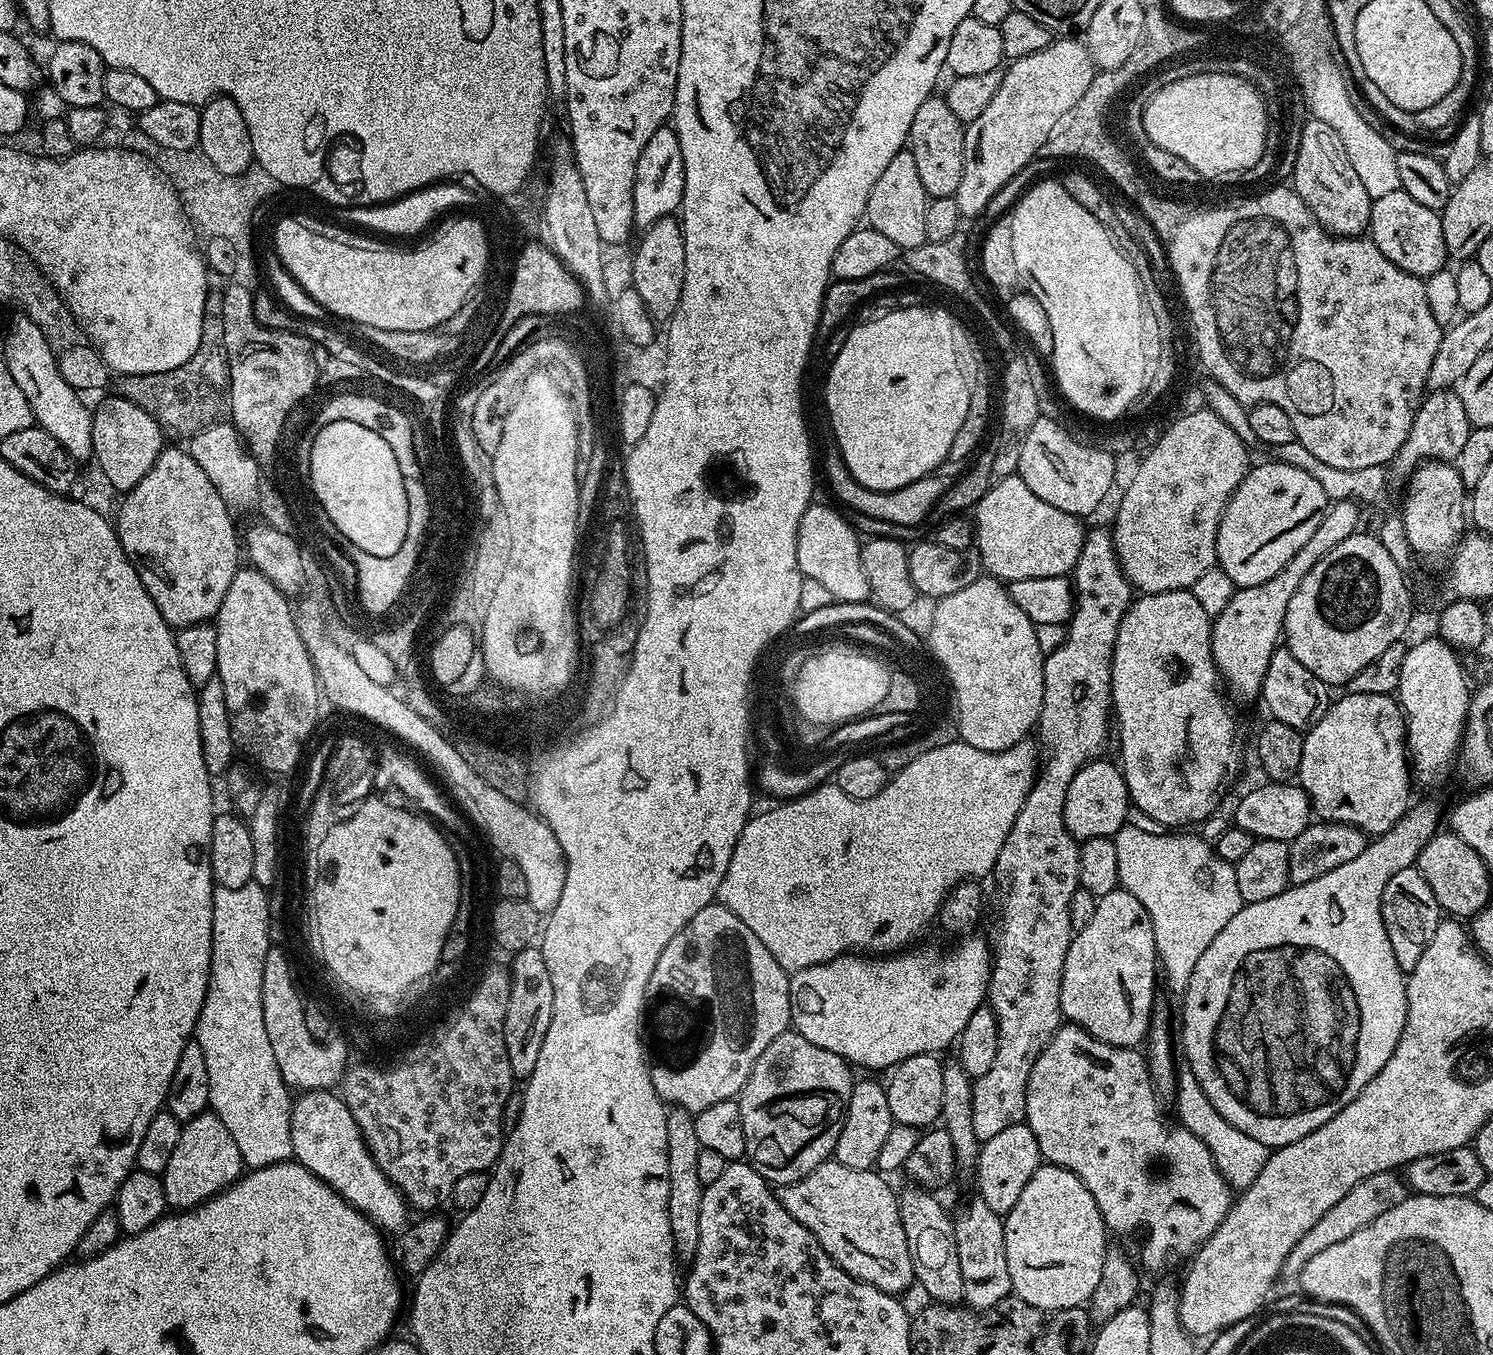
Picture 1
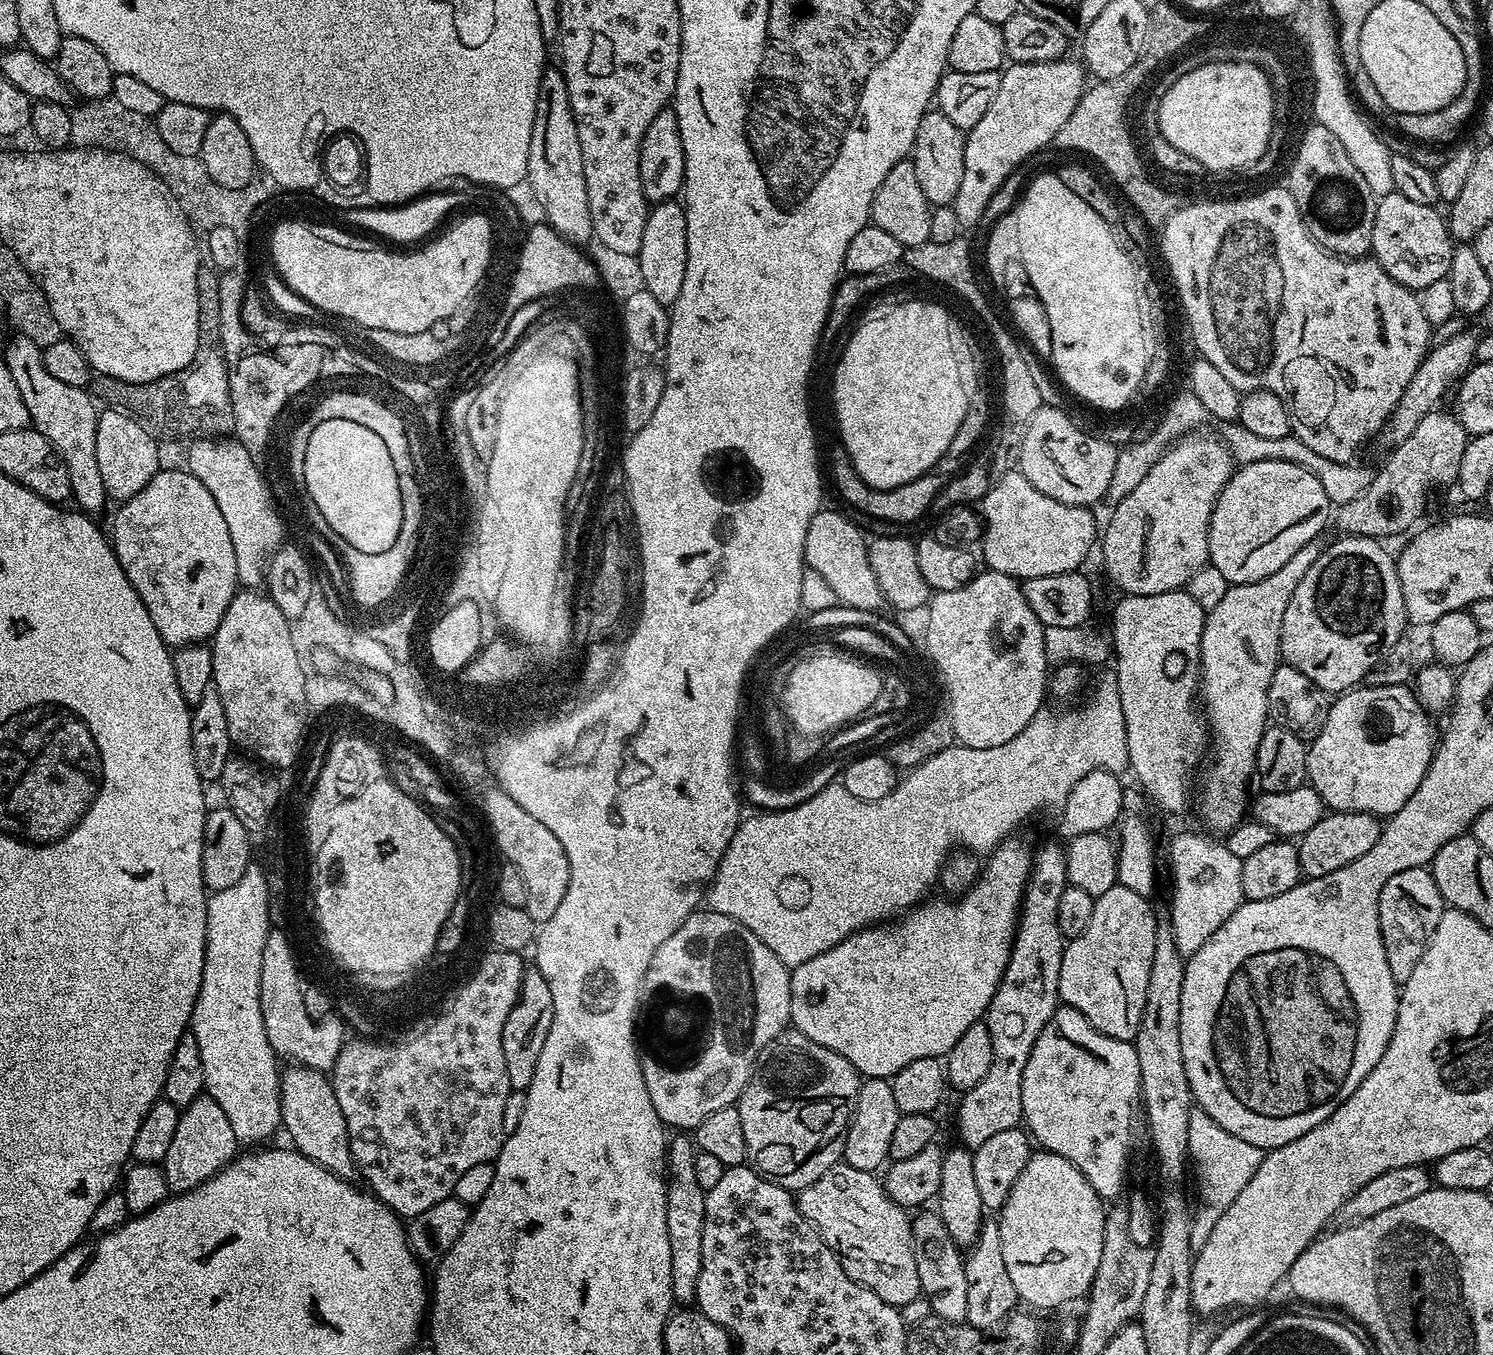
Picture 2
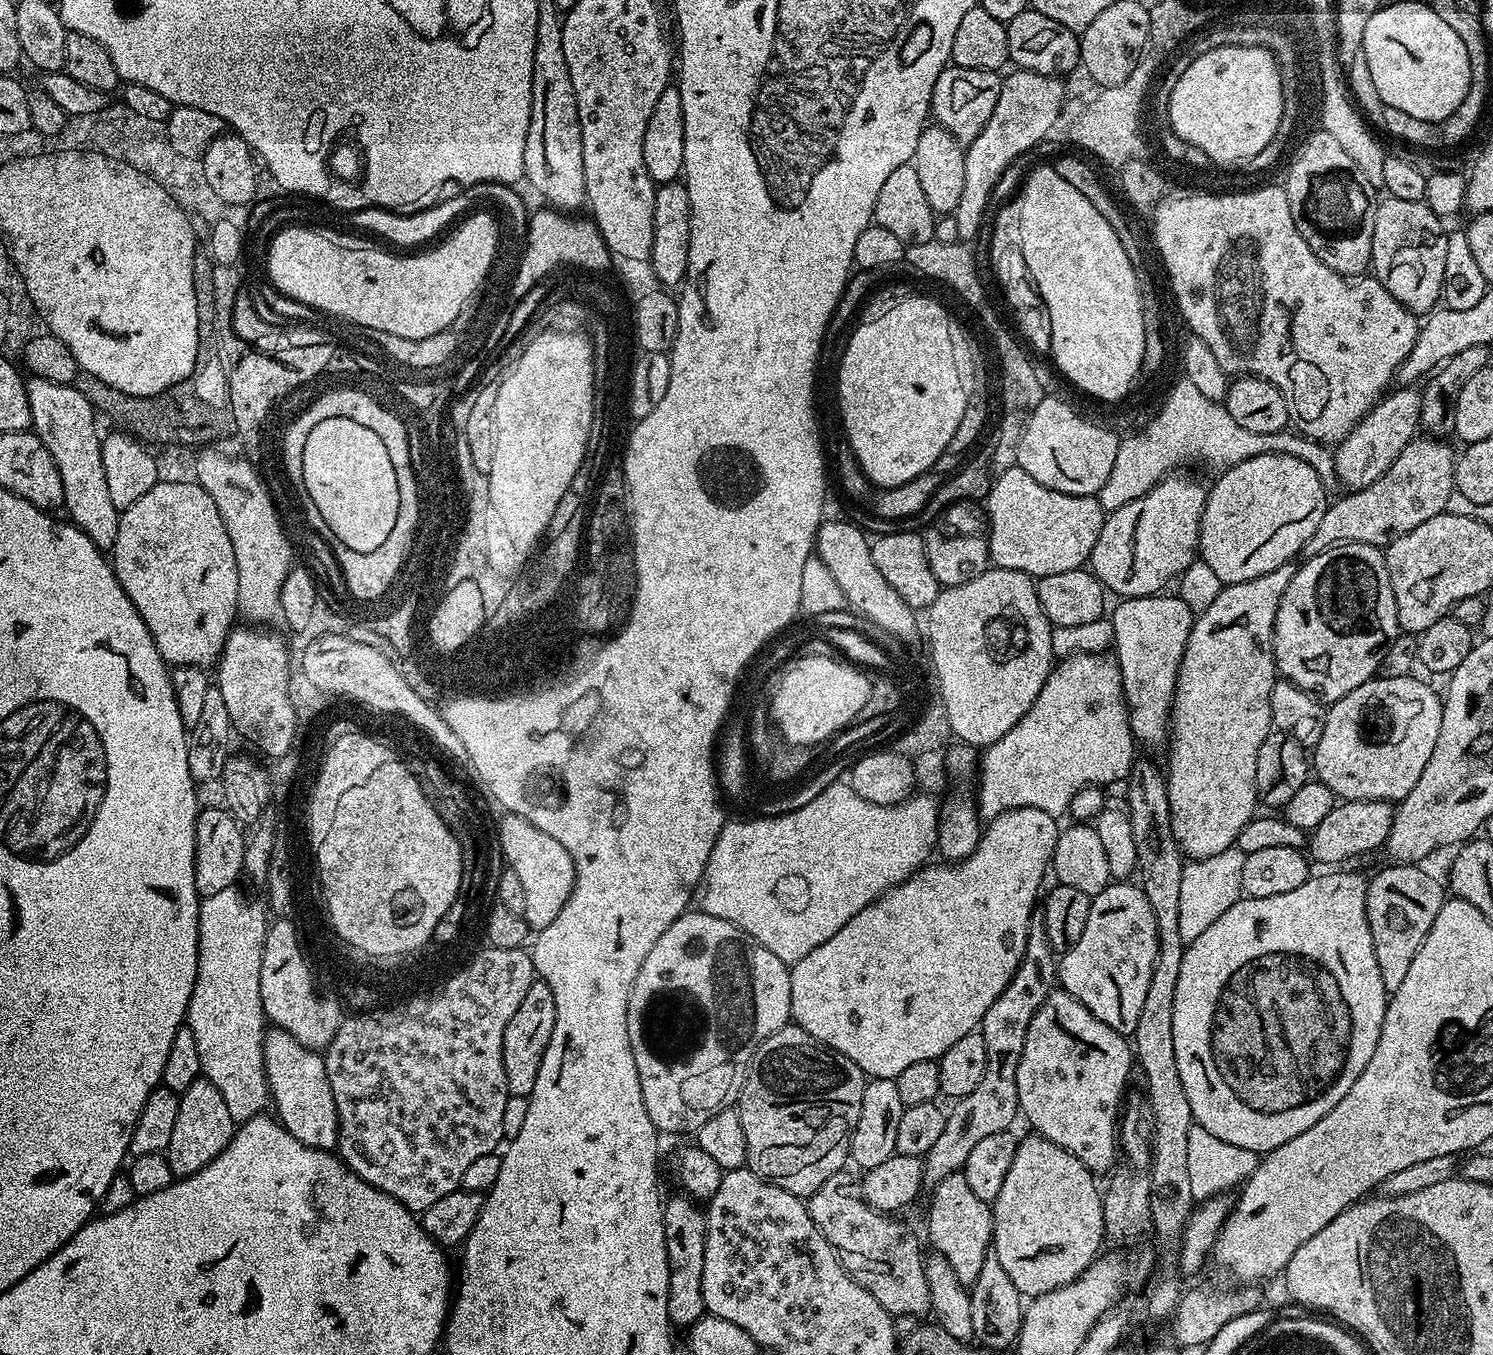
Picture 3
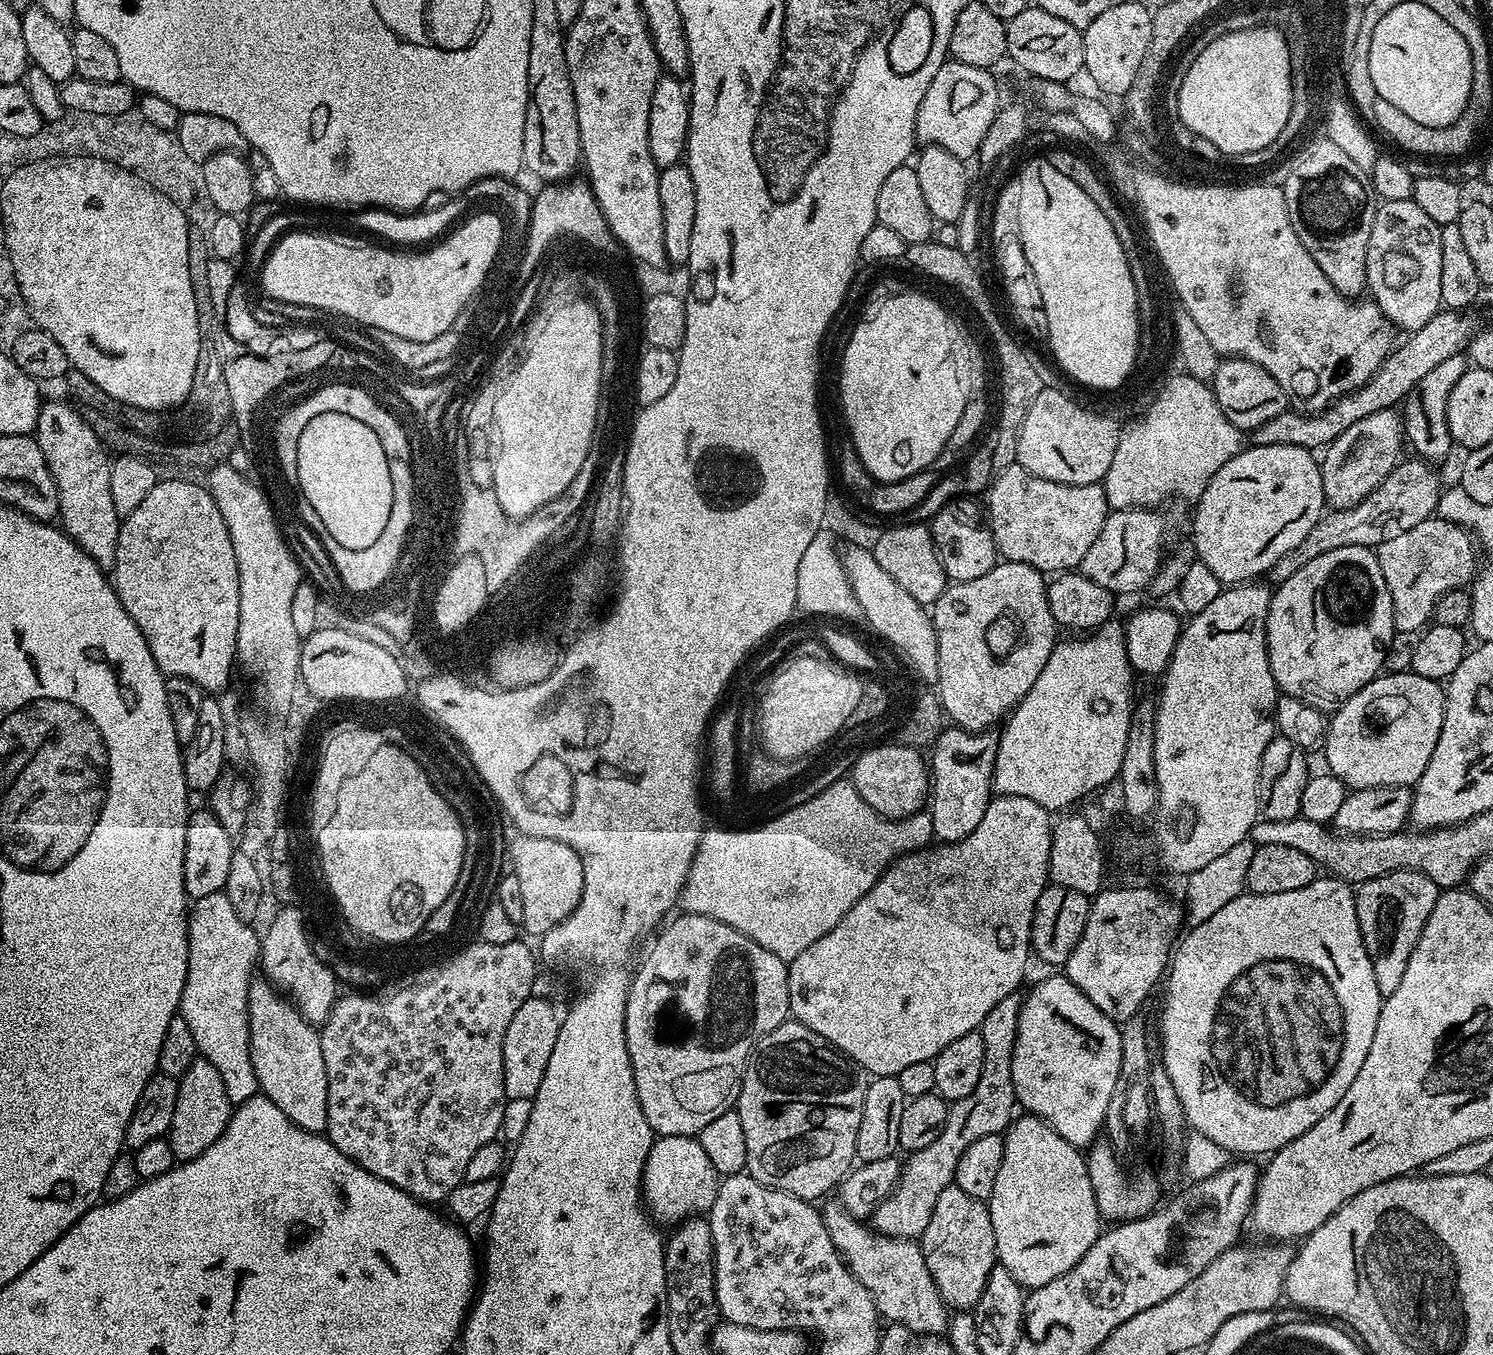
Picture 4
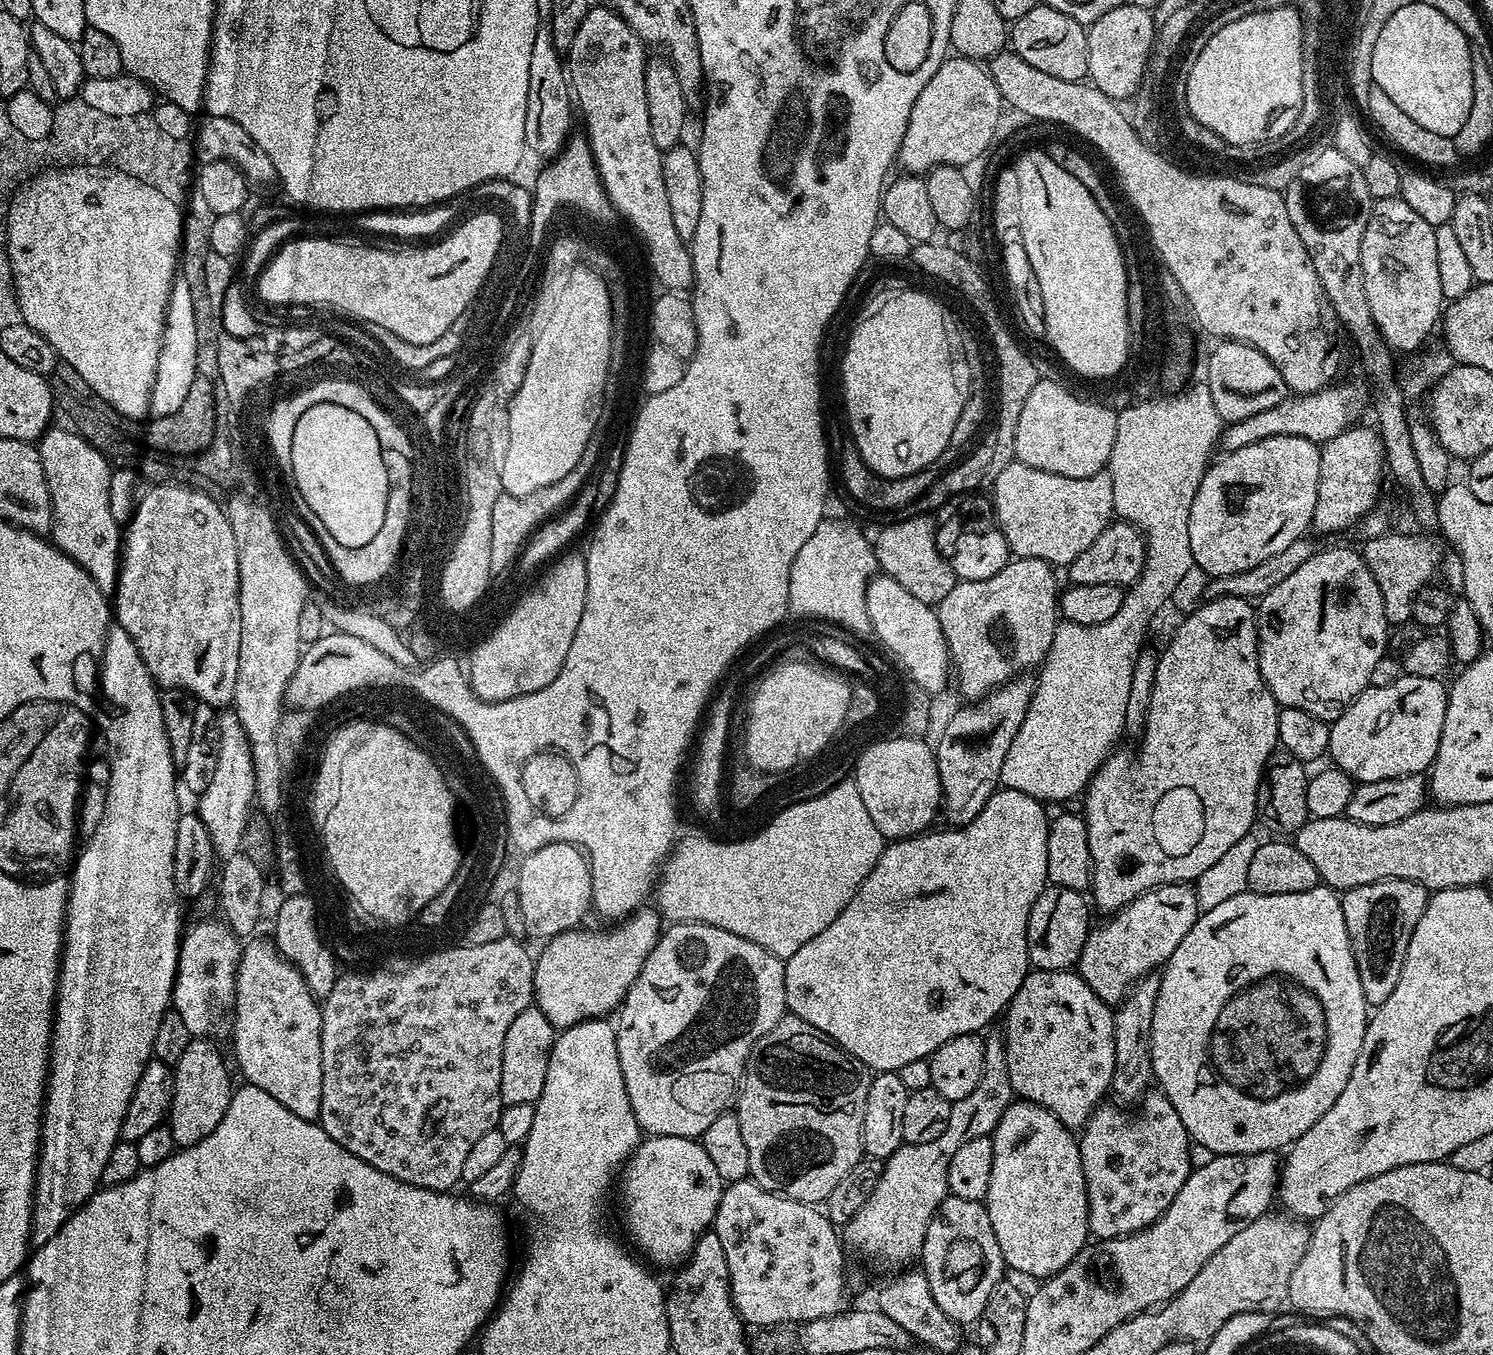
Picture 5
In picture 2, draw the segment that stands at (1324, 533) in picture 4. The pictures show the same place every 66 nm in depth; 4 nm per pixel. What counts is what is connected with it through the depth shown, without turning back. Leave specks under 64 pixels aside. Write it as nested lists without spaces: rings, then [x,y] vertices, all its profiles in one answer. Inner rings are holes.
[[[1440,411],[1427,412],[1422,422],[1414,426],[1414,434],[1391,449],[1393,452],[1384,469],[1373,475],[1370,486],[1366,486],[1354,502],[1346,502],[1335,509],[1334,528],[1336,524],[1340,534],[1373,538],[1400,536],[1407,528],[1417,527],[1416,519],[1423,514],[1428,495],[1435,488],[1456,484],[1458,466],[1462,466],[1462,454],[1466,454],[1470,437],[1455,411]]]

